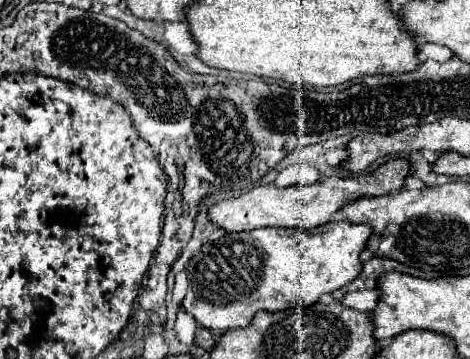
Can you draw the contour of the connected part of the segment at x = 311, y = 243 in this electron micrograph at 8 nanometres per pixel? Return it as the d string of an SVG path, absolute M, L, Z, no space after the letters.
M333 221L323 227L303 231L303 229L253 229L245 233L227 233L225 237L205 243L201 251L193 255L187 265L189 275L189 289L183 299L183 309L191 313L203 327L225 333L229 329L247 327L253 315L261 309L265 311L281 311L299 305L311 307L319 301L321 295L331 293L347 283L351 283L361 273L359 255L367 245L369 235L373 229L365 223L351 223L351 221Z

